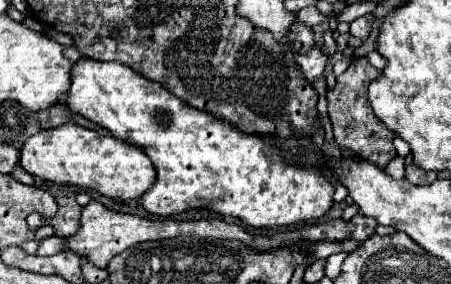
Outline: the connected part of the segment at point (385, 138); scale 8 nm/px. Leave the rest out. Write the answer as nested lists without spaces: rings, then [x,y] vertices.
[[[365,57],[353,59],[349,69],[337,77],[337,85],[327,91],[327,101],[329,101],[329,119],[333,125],[333,137],[337,145],[351,149],[357,157],[363,157],[375,163],[377,167],[385,167],[397,155],[397,151],[393,147],[395,131],[385,127],[385,123],[381,123],[377,115],[373,115],[373,109],[369,107],[367,87],[377,77],[381,77],[381,71],[375,69]]]

